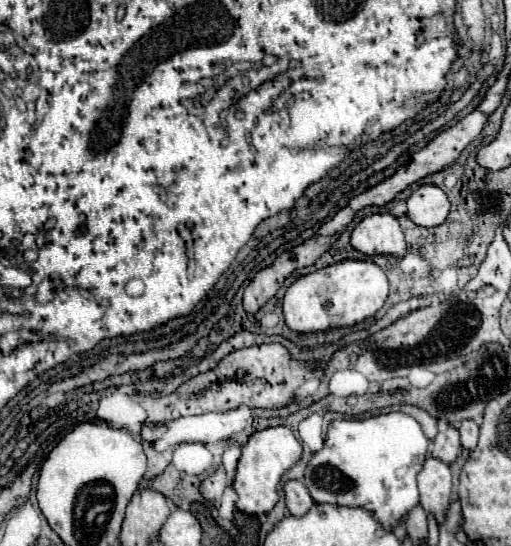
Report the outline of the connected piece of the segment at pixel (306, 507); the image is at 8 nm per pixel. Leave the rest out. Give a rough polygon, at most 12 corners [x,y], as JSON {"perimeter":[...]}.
{"perimeter":[[300,481],[284,487],[288,511],[294,517],[306,515],[314,505]]}

